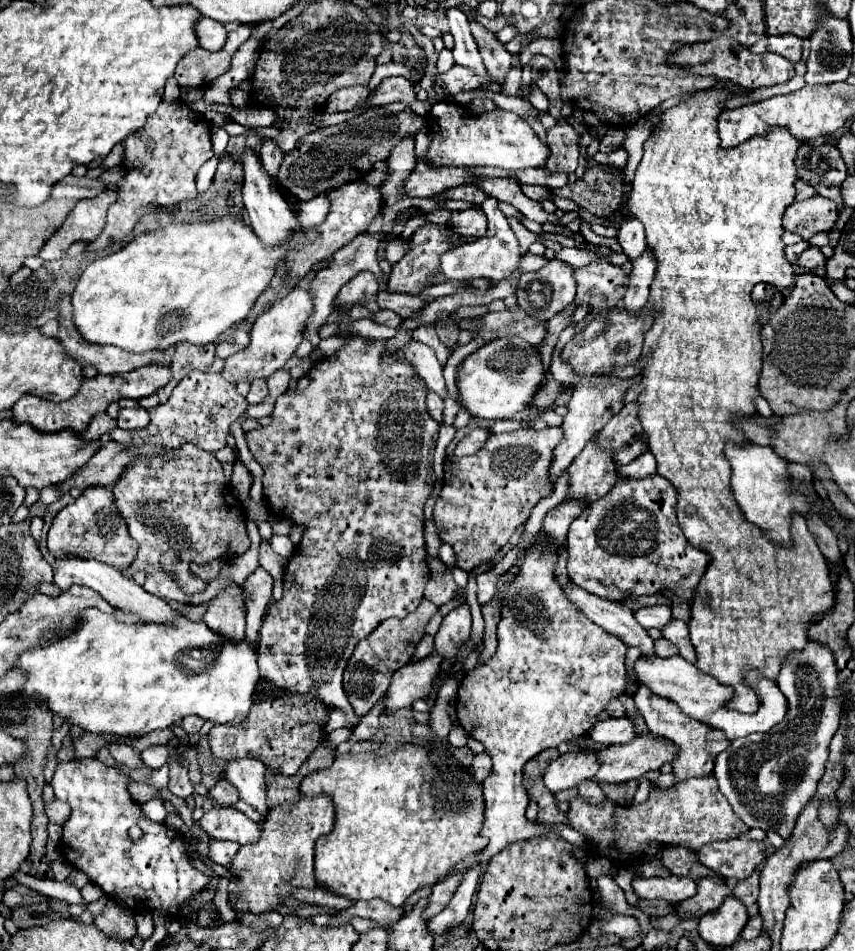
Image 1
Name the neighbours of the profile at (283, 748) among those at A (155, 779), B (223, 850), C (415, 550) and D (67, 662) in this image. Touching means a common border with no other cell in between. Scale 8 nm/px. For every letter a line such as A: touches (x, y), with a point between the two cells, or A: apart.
A: apart
B: apart
C: touches (311, 697)
D: touches (241, 720)

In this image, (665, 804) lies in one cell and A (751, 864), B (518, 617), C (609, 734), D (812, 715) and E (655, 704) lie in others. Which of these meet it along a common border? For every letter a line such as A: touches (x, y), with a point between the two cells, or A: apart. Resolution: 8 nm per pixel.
A: touches (716, 841)
B: touches (580, 834)
C: apart
D: touches (728, 801)
E: touches (694, 776)

